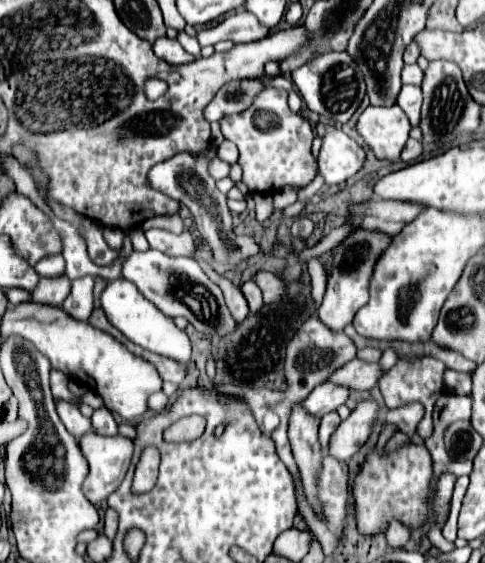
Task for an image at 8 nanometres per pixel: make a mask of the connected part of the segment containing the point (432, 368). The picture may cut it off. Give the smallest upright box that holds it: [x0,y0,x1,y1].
[380,355,446,439]

